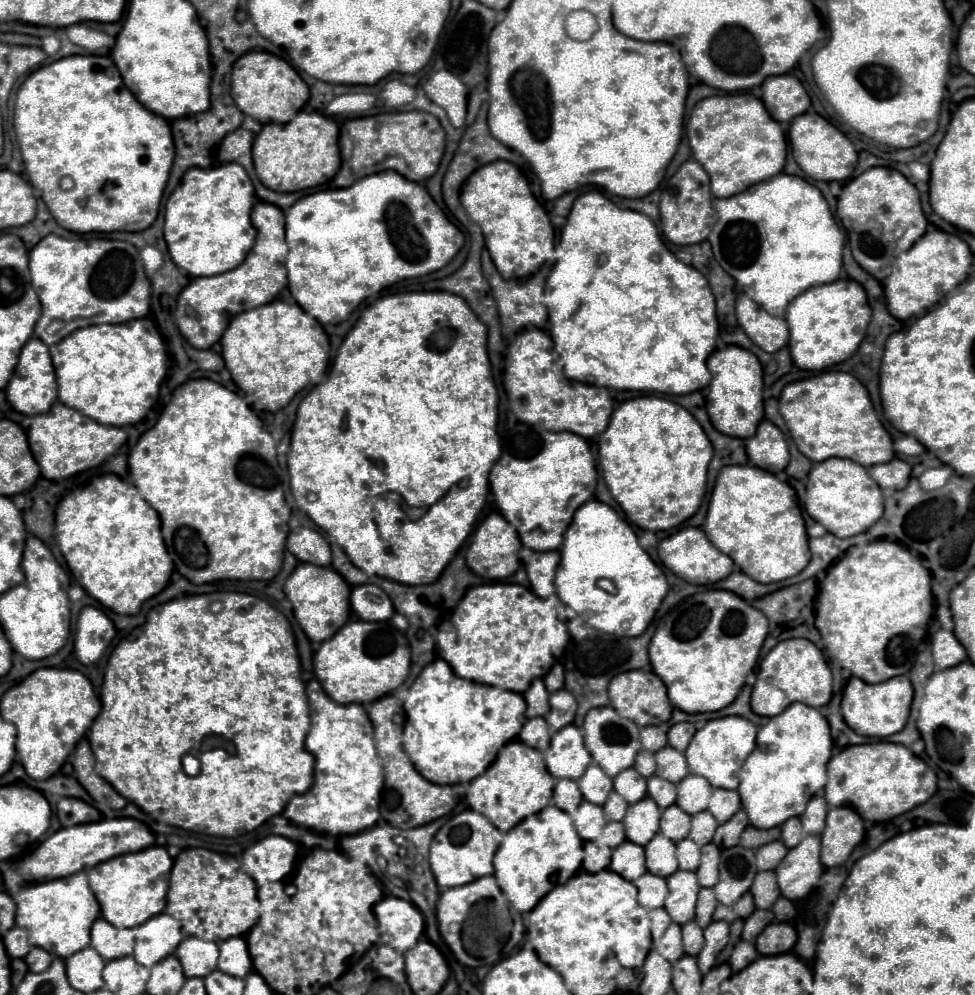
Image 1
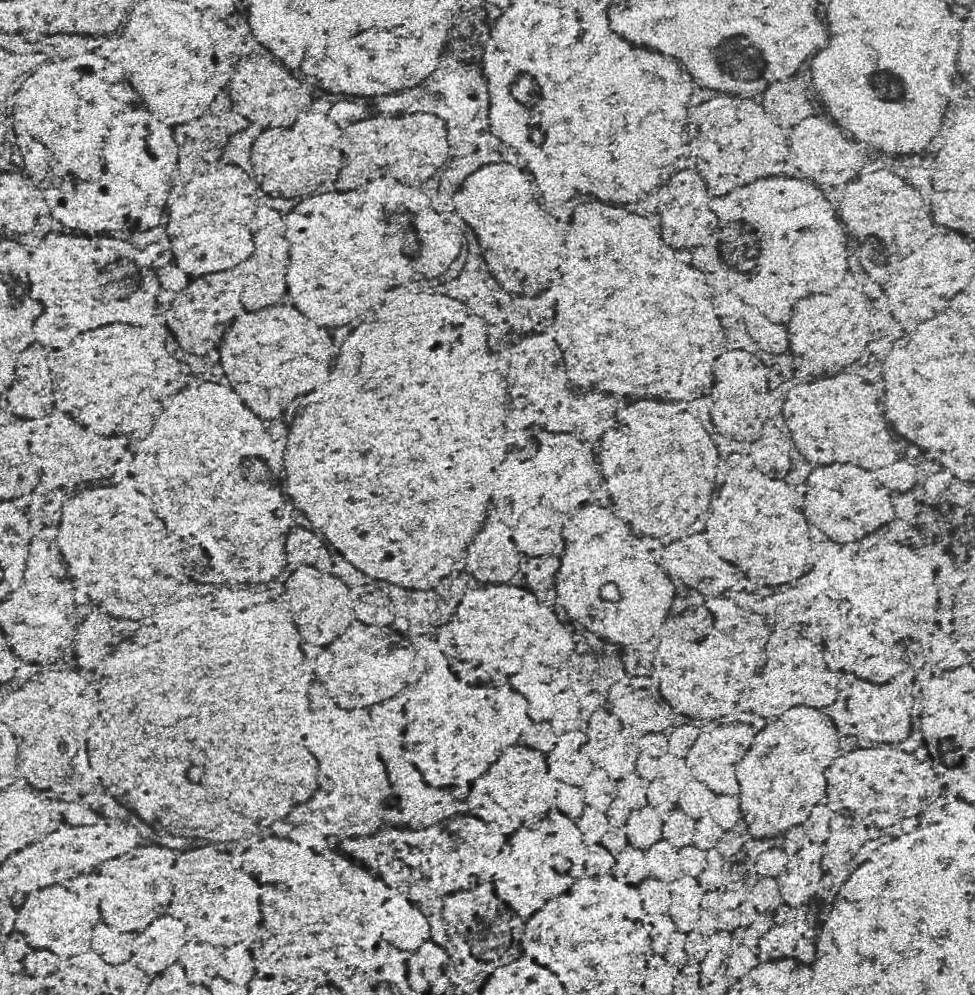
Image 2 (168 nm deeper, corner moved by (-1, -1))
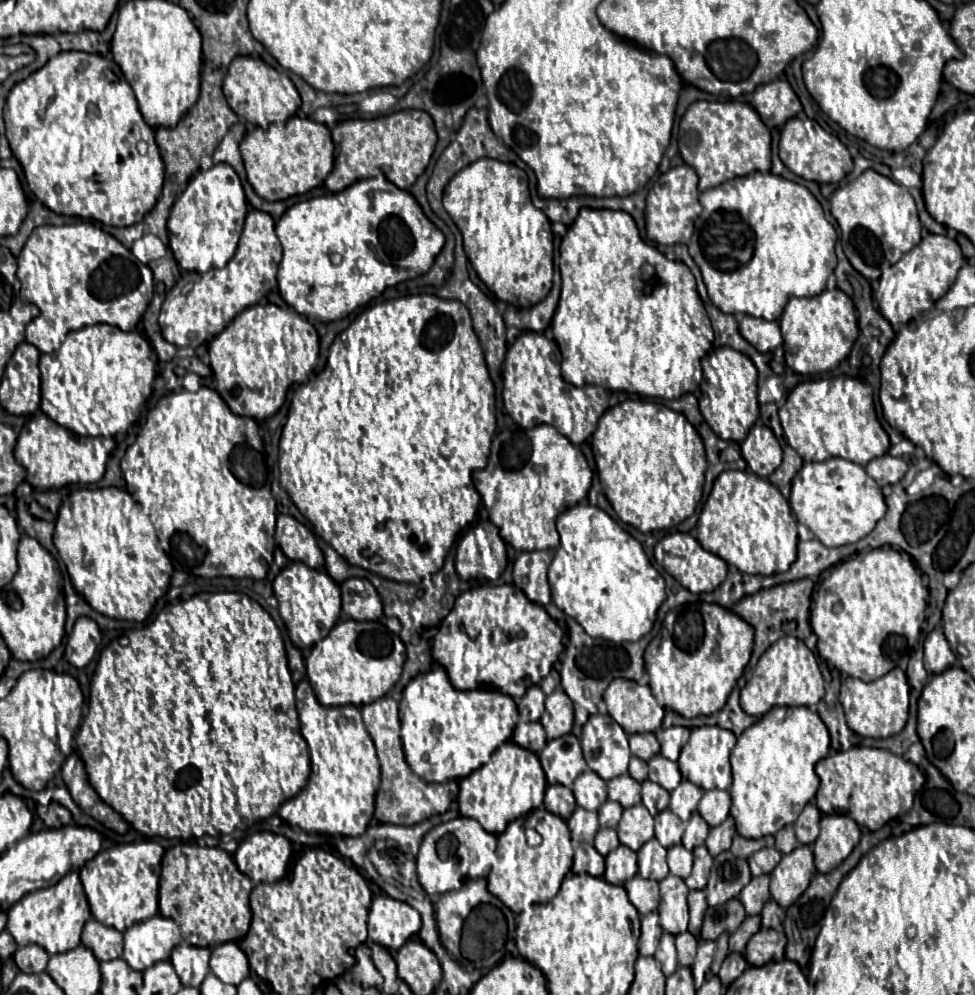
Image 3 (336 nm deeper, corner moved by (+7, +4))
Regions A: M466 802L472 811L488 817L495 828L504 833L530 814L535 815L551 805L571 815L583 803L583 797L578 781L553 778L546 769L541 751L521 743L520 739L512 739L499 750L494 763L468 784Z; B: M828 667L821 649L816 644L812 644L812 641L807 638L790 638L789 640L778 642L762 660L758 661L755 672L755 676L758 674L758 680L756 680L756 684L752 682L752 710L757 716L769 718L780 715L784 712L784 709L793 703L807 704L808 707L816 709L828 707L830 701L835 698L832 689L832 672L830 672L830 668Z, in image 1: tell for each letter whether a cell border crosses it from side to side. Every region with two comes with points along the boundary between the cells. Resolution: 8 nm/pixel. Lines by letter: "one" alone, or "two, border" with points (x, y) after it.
A: two, border (557, 779), (552, 788), (551, 804)
B: one

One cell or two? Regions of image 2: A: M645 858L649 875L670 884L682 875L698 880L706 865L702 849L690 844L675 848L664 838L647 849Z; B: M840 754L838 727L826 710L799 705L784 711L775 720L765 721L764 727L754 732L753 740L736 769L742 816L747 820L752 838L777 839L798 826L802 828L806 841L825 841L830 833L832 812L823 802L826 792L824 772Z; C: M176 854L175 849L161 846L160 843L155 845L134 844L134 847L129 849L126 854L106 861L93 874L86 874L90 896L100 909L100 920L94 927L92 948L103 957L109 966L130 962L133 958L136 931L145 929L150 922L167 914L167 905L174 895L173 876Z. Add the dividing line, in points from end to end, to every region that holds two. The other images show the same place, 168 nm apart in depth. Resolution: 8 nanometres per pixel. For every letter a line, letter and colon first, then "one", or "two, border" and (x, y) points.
A: two, border (677, 848), (678, 869), (683, 874)
B: two, border (822, 801), (819, 801), (810, 810), (809, 815), (801, 826)
C: two, border (100, 920), (104, 920), (113, 927), (134, 933)

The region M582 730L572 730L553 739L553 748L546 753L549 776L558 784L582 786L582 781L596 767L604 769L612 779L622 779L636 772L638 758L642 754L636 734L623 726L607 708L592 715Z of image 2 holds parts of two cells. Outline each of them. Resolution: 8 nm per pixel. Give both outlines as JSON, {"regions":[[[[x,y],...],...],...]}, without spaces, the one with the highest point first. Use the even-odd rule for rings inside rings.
{"regions":[[[[607,708],[593,714],[588,722],[586,726],[583,725],[583,730],[586,736],[584,753],[588,754],[589,760],[593,761],[596,767],[604,769],[612,779],[622,779],[636,772],[637,761],[642,752],[638,746],[639,739],[631,728],[623,726]]],[[[572,730],[553,739],[553,748],[546,753],[549,776],[558,784],[582,786],[585,777],[596,768],[595,763],[589,760],[584,753],[586,736],[584,730]]]]}

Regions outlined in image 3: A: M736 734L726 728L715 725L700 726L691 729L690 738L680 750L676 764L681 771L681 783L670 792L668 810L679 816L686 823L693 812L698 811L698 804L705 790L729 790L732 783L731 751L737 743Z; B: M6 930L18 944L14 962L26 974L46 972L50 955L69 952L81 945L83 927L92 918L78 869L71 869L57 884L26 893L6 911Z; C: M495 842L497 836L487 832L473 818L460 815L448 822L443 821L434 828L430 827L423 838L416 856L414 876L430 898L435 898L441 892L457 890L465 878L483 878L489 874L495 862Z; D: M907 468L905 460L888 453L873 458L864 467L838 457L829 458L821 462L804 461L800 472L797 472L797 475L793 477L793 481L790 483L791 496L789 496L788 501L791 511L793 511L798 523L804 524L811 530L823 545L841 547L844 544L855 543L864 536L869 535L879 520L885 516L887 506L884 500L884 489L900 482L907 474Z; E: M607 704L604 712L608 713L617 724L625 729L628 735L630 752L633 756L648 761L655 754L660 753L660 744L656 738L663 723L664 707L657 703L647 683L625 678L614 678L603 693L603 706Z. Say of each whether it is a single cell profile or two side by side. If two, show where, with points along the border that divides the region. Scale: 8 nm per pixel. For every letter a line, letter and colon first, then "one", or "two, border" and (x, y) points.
A: two, border (682, 779), (686, 778), (704, 790)
B: two, border (18, 947), (27, 943), (37, 943), (49, 955)
C: one
D: two, border (864, 467), (864, 470), (883, 489)
E: two, border (655, 732), (634, 732), (628, 735)

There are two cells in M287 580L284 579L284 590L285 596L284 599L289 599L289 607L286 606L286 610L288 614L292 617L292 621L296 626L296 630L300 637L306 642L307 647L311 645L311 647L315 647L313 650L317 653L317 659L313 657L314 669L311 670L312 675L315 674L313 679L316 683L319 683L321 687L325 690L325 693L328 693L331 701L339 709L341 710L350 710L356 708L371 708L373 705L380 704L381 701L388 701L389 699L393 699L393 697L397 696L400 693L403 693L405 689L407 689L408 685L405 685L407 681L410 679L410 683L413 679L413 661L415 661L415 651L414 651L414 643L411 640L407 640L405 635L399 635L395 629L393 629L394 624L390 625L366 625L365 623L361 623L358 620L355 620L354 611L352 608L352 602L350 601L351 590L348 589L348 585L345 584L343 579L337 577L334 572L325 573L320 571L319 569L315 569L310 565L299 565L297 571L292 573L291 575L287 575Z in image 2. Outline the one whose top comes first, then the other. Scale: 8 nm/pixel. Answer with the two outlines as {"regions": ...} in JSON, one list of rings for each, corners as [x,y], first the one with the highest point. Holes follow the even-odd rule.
{"regions":[[[[299,565],[297,571],[287,575],[287,578],[284,579],[284,599],[289,599],[286,610],[307,647],[311,645],[315,647],[313,650],[317,650],[331,645],[355,621],[350,601],[351,590],[334,572],[325,573],[310,565]]],[[[355,620],[352,622],[351,625],[348,625],[348,628],[345,629],[343,633],[341,633],[340,637],[337,637],[335,642],[331,643],[331,645],[327,645],[326,647],[322,647],[320,649],[317,649],[315,653],[317,653],[317,659],[313,657],[313,663],[314,663],[314,669],[311,670],[312,675],[315,674],[315,677],[313,679],[316,683],[319,683],[321,687],[325,690],[325,693],[328,693],[329,698],[331,698],[331,701],[339,709],[341,710],[350,710],[350,709],[356,709],[356,708],[371,708],[373,705],[380,704],[381,701],[388,701],[389,699],[393,699],[393,697],[397,696],[400,693],[403,693],[405,689],[407,689],[408,685],[405,685],[407,681],[410,679],[410,683],[413,679],[413,661],[415,661],[415,651],[414,651],[414,643],[411,640],[407,640],[407,637],[405,635],[399,635],[395,629],[393,629],[394,624],[390,625],[366,625],[365,623],[361,623],[358,620]]]]}

